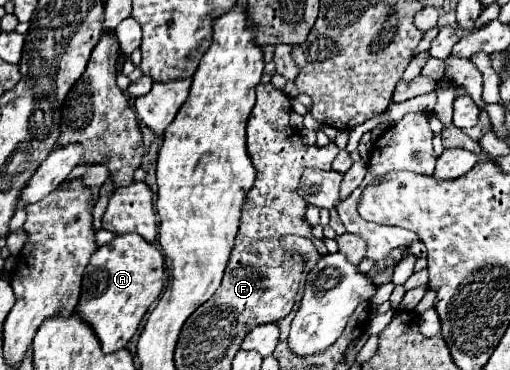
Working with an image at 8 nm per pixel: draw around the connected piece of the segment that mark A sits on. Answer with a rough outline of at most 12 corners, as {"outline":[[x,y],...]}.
{"outline":[[139,234],[97,248],[77,314],[111,354],[163,292],[161,252]]}

